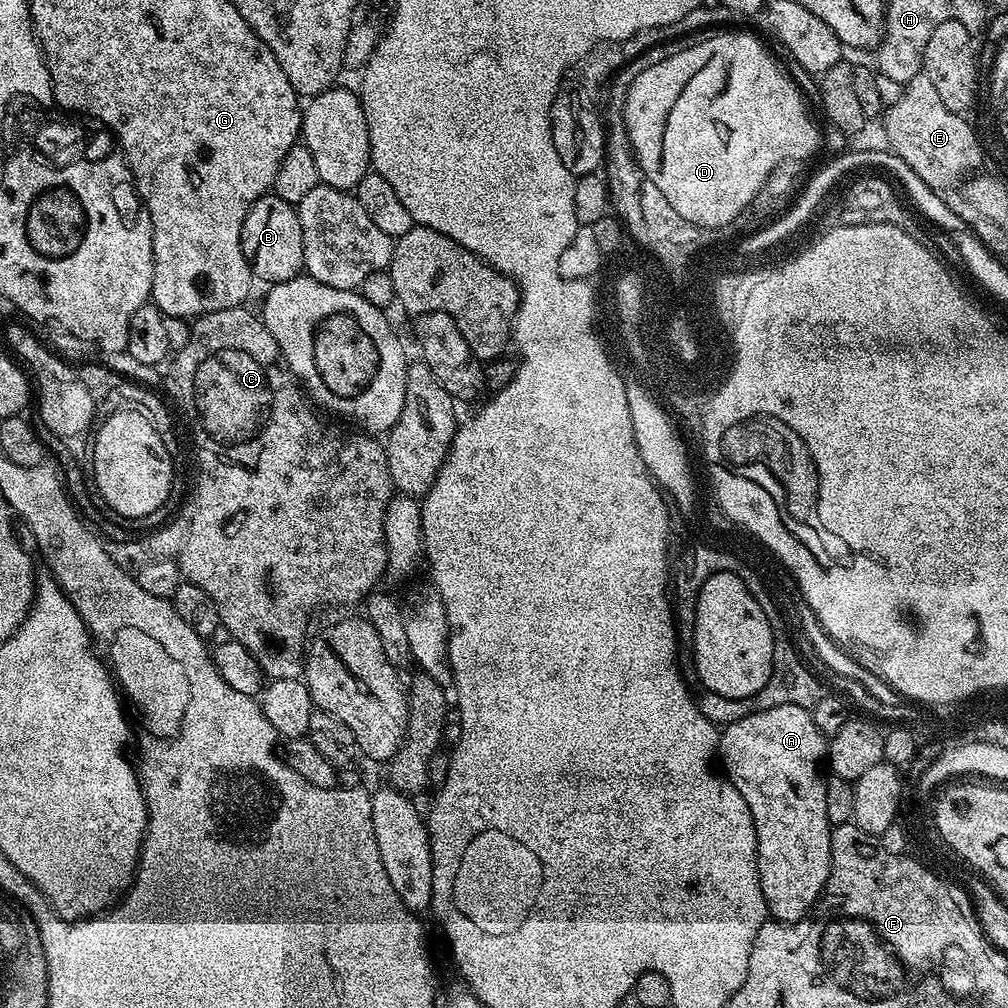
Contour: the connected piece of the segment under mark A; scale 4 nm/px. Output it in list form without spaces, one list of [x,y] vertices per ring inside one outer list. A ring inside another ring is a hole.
[[[780,705],[774,706],[773,709],[762,710],[761,713],[750,714],[749,717],[742,718],[741,721],[727,725],[718,736],[718,760],[724,763],[722,767],[723,775],[746,798],[746,806],[750,806],[750,814],[754,818],[754,830],[756,831],[756,861],[760,871],[760,885],[762,894],[766,898],[771,919],[778,920],[786,924],[792,924],[796,920],[802,920],[811,913],[814,905],[821,899],[824,886],[828,882],[830,866],[832,865],[832,829],[833,825],[828,823],[826,818],[826,779],[825,773],[820,773],[820,764],[826,760],[826,738],[814,726],[814,718],[811,711],[802,706]]]

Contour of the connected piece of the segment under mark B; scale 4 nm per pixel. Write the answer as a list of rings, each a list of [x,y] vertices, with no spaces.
[[[274,194],[260,197],[242,222],[242,254],[252,266],[253,277],[271,286],[292,280],[305,271],[303,232],[297,209]]]

